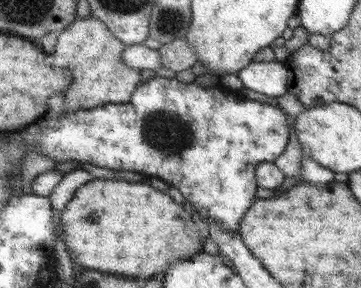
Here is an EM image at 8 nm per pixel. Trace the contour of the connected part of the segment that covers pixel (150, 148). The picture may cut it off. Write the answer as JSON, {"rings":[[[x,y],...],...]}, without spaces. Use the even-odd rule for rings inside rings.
{"rings":[[[155,76],[147,82],[139,85],[139,88],[132,95],[131,101],[122,104],[107,102],[99,107],[94,108],[81,108],[80,110],[61,114],[59,117],[47,119],[39,129],[33,129],[33,133],[22,135],[22,141],[36,147],[39,154],[52,159],[53,161],[66,162],[66,161],[79,161],[82,163],[91,163],[97,167],[105,167],[105,169],[114,169],[117,171],[134,171],[137,173],[145,173],[151,177],[159,177],[175,189],[181,191],[186,201],[189,201],[195,207],[197,213],[207,215],[209,219],[215,220],[221,224],[226,230],[230,232],[237,232],[240,221],[244,219],[248,213],[249,207],[255,201],[255,192],[259,187],[256,179],[256,167],[263,162],[274,162],[285,151],[287,143],[289,143],[289,135],[291,131],[287,124],[285,114],[279,108],[270,106],[269,104],[261,103],[256,100],[251,100],[242,96],[240,92],[233,91],[220,84],[216,86],[202,87],[196,82],[181,83],[176,78],[168,79],[167,77]]]}

